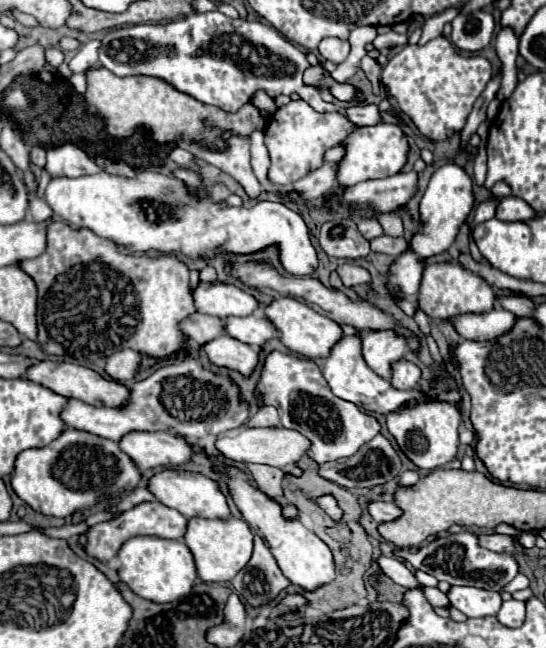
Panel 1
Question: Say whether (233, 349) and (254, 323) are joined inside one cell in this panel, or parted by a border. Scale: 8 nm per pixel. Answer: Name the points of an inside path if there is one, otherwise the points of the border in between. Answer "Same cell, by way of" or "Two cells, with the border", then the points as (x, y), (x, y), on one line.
Two cells, with the border (224, 331), (229, 336), (259, 350)

